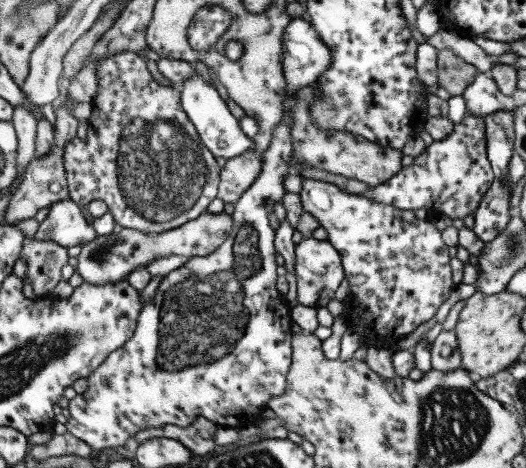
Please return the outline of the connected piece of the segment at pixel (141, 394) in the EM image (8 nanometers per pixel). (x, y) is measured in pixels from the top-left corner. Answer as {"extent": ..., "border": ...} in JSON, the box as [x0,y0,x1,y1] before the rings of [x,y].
{"extent":[66,17,331,449],"border":[[[293,17],[289,21],[289,25],[285,27],[283,33],[283,74],[285,74],[285,82],[287,82],[287,99],[283,101],[283,119],[277,123],[275,131],[273,131],[273,139],[271,145],[264,151],[262,170],[260,175],[253,180],[253,184],[243,193],[243,196],[235,203],[235,213],[232,217],[234,220],[234,230],[231,231],[229,239],[225,241],[216,251],[205,255],[199,259],[197,256],[187,261],[185,264],[178,267],[176,271],[171,271],[164,275],[163,280],[159,283],[153,298],[149,299],[147,304],[142,307],[138,316],[137,326],[134,334],[129,338],[123,347],[115,349],[111,352],[105,361],[101,363],[93,374],[87,377],[88,387],[82,394],[77,394],[73,399],[69,400],[69,418],[66,422],[67,432],[73,434],[75,437],[85,441],[93,449],[105,449],[105,447],[121,447],[125,445],[125,441],[129,437],[134,437],[136,432],[143,431],[149,428],[155,428],[167,424],[177,425],[179,427],[187,427],[201,416],[209,419],[213,423],[219,424],[221,427],[229,427],[239,429],[247,427],[247,425],[257,425],[260,418],[266,415],[267,401],[271,397],[279,397],[283,395],[286,387],[287,373],[291,365],[292,347],[292,317],[291,307],[287,302],[287,298],[279,293],[275,286],[277,279],[277,264],[275,242],[275,230],[269,225],[269,214],[274,211],[277,204],[282,203],[283,197],[286,195],[286,188],[284,181],[286,176],[291,172],[289,169],[289,157],[291,157],[293,143],[291,143],[291,126],[293,126],[293,104],[295,104],[295,94],[297,90],[301,90],[303,86],[313,83],[317,77],[321,75],[321,71],[327,71],[331,63],[331,48],[327,44],[323,44],[319,32],[313,29],[311,22],[303,20],[303,18]]]}

